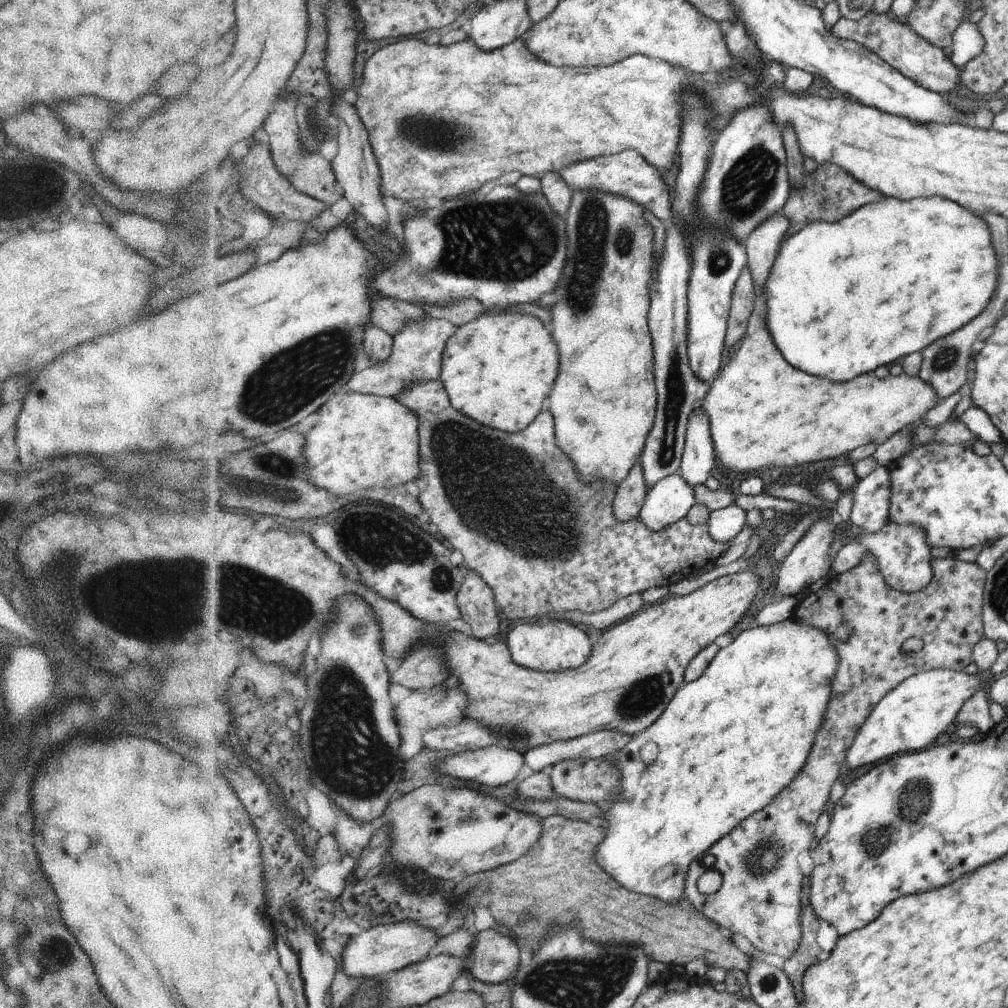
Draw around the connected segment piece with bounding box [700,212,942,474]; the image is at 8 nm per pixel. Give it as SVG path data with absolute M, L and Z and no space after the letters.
M778 212L745 240L756 295L749 320L751 327L738 352L716 374L708 394L700 402L700 410L710 422L714 456L726 473L756 472L772 464L790 469L845 456L868 442L876 442L879 447L900 430L920 424L931 409L942 403L939 391L920 376L902 374L880 380L874 374L864 374L852 382L832 384L808 376L784 360L776 344L770 342L764 322L764 302L758 296L788 228L790 220Z

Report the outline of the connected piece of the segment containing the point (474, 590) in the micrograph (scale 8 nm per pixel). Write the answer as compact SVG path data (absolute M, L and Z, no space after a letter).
M467 571L465 581L459 590L459 608L467 632L477 639L497 636L498 608L492 588L474 572Z

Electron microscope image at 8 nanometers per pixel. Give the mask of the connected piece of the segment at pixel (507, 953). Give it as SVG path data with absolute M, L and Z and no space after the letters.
M493 929L480 932L471 956L469 972L488 984L507 983L520 968L520 950L516 942Z

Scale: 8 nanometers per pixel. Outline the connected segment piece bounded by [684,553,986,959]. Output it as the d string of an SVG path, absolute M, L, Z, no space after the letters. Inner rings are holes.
M941 553L936 554L932 562L934 577L927 588L920 592L903 593L888 586L880 574L880 566L876 566L876 558L866 554L854 569L826 579L816 586L816 590L808 593L793 612L792 617L799 622L824 630L824 634L828 634L828 638L839 648L841 665L833 685L834 702L831 702L832 710L828 710L827 724L820 730L811 758L799 780L788 786L788 791L776 797L767 809L752 814L744 825L712 845L702 858L692 861L684 886L686 900L698 912L702 912L729 934L742 934L760 951L789 959L800 944L800 892L804 890L804 882L808 882L808 875L816 868L815 858L812 858L816 826L820 826L820 814L831 809L829 798L832 798L832 790L836 790L836 782L840 782L846 774L844 766L848 766L848 750L851 749L859 728L867 724L872 710L879 702L908 677L938 667L964 670L972 662L975 646L984 638L982 592L986 571L976 563L965 562L958 557L945 557ZM910 638L923 640L922 650L906 652L904 642ZM708 870L716 870L723 878L720 888L712 894L704 894L704 886L700 886Z

